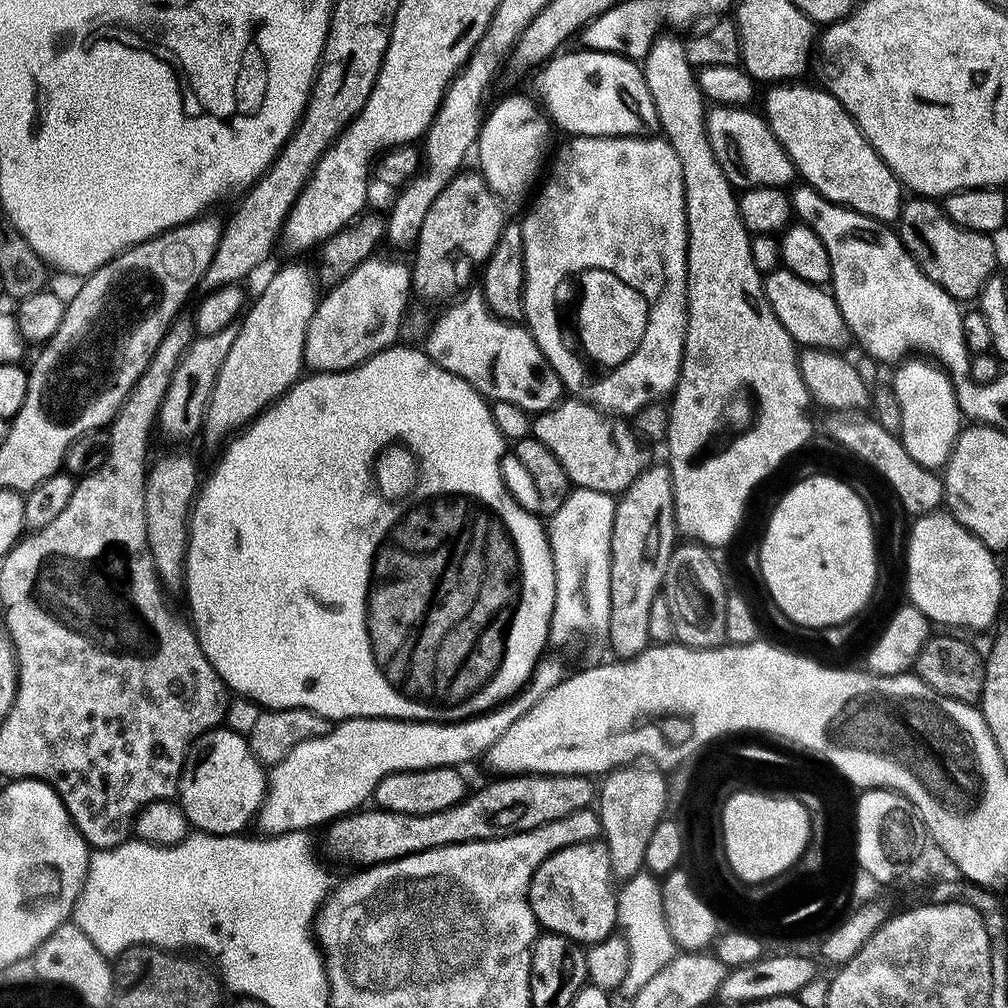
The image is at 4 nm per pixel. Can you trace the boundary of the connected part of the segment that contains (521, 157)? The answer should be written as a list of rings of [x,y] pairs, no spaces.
[[[508,96],[498,101],[493,108],[491,105],[480,126],[480,136],[476,139],[474,152],[480,155],[478,171],[495,196],[504,202],[526,195],[528,187],[537,183],[536,175],[540,167],[541,172],[545,167],[550,121],[538,107],[537,101],[533,100],[528,96]]]

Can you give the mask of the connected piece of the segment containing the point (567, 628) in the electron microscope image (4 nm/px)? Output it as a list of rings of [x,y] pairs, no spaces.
[[[576,488],[569,491],[547,525],[554,558],[554,610],[548,627],[549,645],[572,644],[579,636],[607,633],[610,622],[610,534],[616,500],[607,492]]]

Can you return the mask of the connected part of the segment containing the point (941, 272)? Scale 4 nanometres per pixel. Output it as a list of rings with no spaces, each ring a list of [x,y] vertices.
[[[909,199],[900,210],[898,231],[900,241],[906,246],[910,258],[914,258],[914,262],[918,262],[922,274],[926,274],[926,278],[930,278],[930,282],[942,286],[942,290],[946,290],[946,294],[950,294],[958,302],[975,301],[986,286],[986,282],[997,271],[996,244],[992,241],[995,239],[987,232],[975,232],[969,228],[958,226],[945,214],[943,207],[935,199]]]

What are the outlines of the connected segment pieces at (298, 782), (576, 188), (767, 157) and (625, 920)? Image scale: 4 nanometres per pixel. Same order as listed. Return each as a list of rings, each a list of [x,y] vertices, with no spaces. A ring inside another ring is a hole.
[[[546,656],[536,664],[531,678],[515,696],[477,716],[465,720],[341,720],[326,735],[298,742],[298,746],[294,746],[282,762],[271,765],[267,773],[268,793],[258,817],[258,825],[264,831],[261,833],[280,836],[283,832],[313,830],[319,824],[327,826],[341,816],[363,809],[375,797],[378,782],[395,772],[454,768],[478,757],[481,759],[490,746],[560,684],[565,675],[561,662]]]
[[[574,136],[565,139],[565,144],[556,152],[556,161],[547,169],[548,181],[544,185],[539,185],[540,193],[536,196],[536,201],[528,208],[524,220],[520,224],[522,242],[524,243],[524,313],[523,323],[528,332],[534,338],[538,350],[550,362],[550,366],[558,374],[561,384],[573,397],[583,398],[588,403],[594,405],[602,412],[615,414],[621,418],[631,418],[638,410],[642,410],[647,404],[659,401],[667,397],[676,387],[676,379],[680,376],[680,363],[684,353],[684,331],[688,321],[688,227],[686,226],[686,210],[684,209],[684,183],[682,182],[682,165],[678,163],[678,154],[669,146],[667,140],[663,138],[645,138],[643,136]],[[588,270],[606,270],[614,274],[617,278],[629,284],[636,284],[644,296],[648,296],[648,312],[652,312],[652,324],[648,324],[648,332],[644,332],[644,344],[640,344],[640,352],[631,356],[620,365],[605,371],[605,376],[600,376],[597,380],[588,381],[588,372],[584,369],[584,364],[568,349],[568,344],[564,341],[564,332],[560,329],[560,312],[555,298],[557,285],[562,281],[562,277],[571,277],[570,274],[579,274]]]
[[[712,106],[707,109],[704,122],[710,150],[722,166],[732,187],[737,190],[750,188],[783,188],[797,179],[798,173],[790,154],[774,138],[768,121],[759,111],[751,112],[748,106]]]
[[[640,871],[636,877],[629,877],[625,888],[619,889],[616,898],[616,923],[624,941],[630,946],[630,967],[626,978],[622,978],[619,995],[633,998],[639,990],[668,962],[675,958],[678,947],[672,940],[664,916],[664,898],[661,881],[647,871]]]

